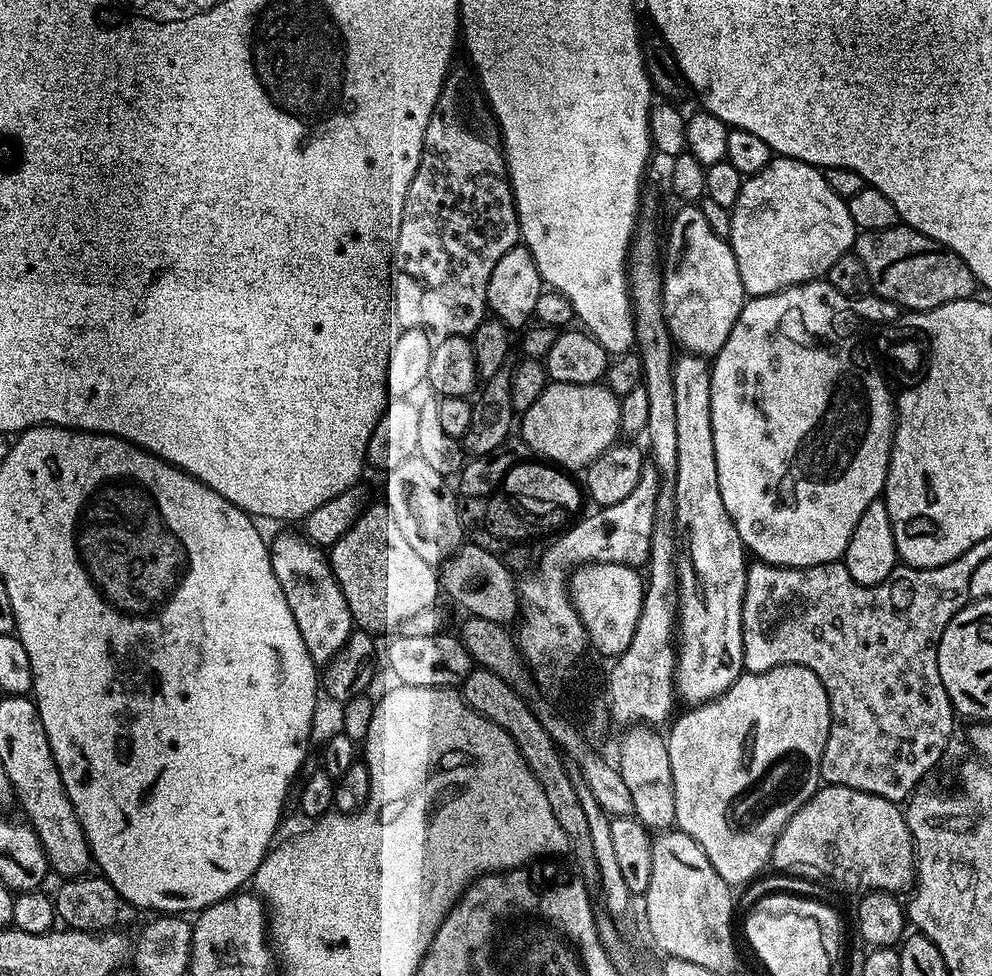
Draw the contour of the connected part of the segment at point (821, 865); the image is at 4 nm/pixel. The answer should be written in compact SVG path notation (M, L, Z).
M835 786L821 787L809 798L807 804L793 814L776 840L770 864L777 873L795 876L804 882L817 880L820 884L829 884L832 888L841 888L844 892L855 894L901 894L918 880L916 849L901 805L869 792Z

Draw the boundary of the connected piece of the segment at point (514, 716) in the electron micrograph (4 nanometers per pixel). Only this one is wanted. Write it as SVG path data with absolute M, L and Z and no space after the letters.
M474 670L466 682L468 687L471 685L471 688L465 687L463 689L462 694L465 701L475 711L494 720L496 724L504 726L511 733L512 739L521 748L532 772L540 780L540 785L543 787L543 793L546 794L547 802L550 803L555 821L562 826L569 837L576 838L579 833L580 835L586 834L588 832L588 820L581 809L580 802L578 802L573 777L570 778L566 774L560 760L561 755L551 737L545 732L539 717L537 715L532 716L525 705L527 703L519 697L516 690L489 671Z

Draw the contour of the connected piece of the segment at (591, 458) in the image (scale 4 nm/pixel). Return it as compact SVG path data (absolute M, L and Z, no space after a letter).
M549 383L543 395L523 412L518 424L519 435L537 457L564 470L595 465L607 448L617 443L620 433L620 403L618 397L603 383Z

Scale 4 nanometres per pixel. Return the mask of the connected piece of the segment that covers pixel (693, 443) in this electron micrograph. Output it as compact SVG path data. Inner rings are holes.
M680 354L675 357L674 402L678 410L678 458L674 481L675 531L678 533L678 555L675 557L675 583L678 585L678 619L674 627L676 670L674 692L688 703L699 706L721 696L745 671L744 635L742 634L742 602L748 564L744 543L738 530L722 506L722 494L718 490L718 462L714 458L714 430L710 422L710 382L712 370L709 361L702 356Z

